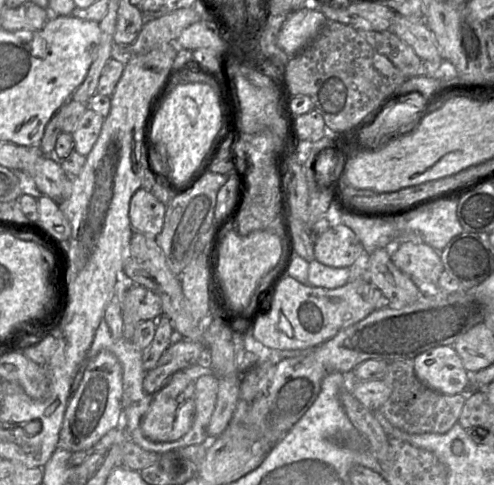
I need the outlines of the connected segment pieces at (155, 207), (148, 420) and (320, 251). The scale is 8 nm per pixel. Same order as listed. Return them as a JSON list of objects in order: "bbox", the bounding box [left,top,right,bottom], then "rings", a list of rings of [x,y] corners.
[{"bbox":[129,188,166,237],"rings":[[[143,188],[131,197],[129,220],[134,232],[156,237],[163,228],[165,213],[166,206]]]},{"bbox":[141,370,195,442],"rings":[[[182,370],[175,373],[171,381],[154,392],[149,408],[141,420],[143,434],[154,442],[171,442],[184,436],[191,428],[195,416],[195,381]]]},{"bbox":[314,225,364,267],"rings":[[[346,225],[330,227],[314,243],[314,258],[330,267],[350,267],[364,248],[356,234]]]}]

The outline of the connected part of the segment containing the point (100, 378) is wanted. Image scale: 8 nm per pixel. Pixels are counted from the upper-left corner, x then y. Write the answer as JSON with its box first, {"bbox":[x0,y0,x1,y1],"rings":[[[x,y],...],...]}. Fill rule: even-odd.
{"bbox":[58,350,122,452],"rings":[[[103,350],[88,361],[83,379],[68,401],[58,447],[70,452],[88,451],[110,430],[121,426],[122,396],[122,366],[112,352]]]}

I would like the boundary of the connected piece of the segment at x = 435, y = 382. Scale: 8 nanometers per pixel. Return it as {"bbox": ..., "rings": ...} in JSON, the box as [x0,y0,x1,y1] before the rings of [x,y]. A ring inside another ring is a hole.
{"bbox":[414,345,470,394],"rings":[[[451,345],[437,346],[414,358],[417,378],[431,390],[444,394],[465,393],[470,388],[470,373]]]}

